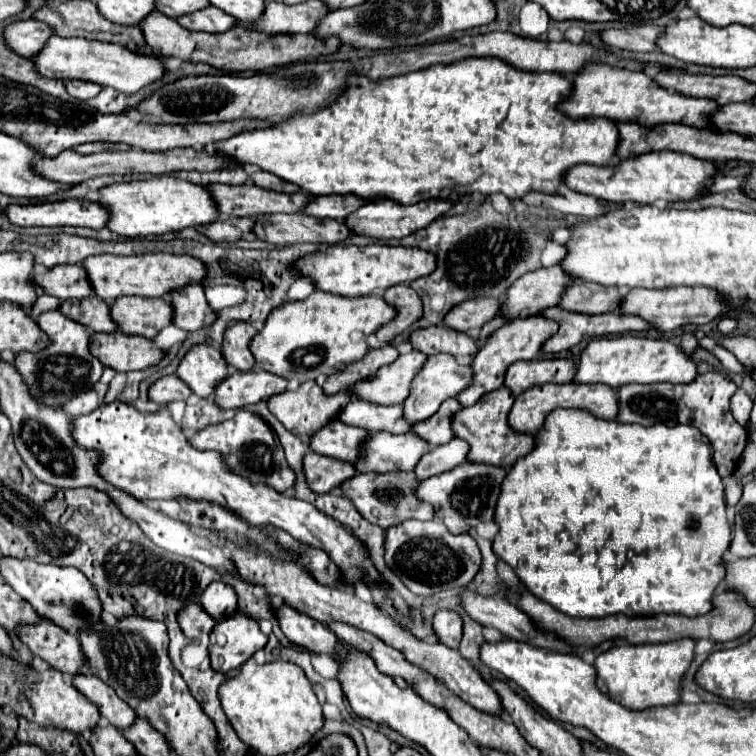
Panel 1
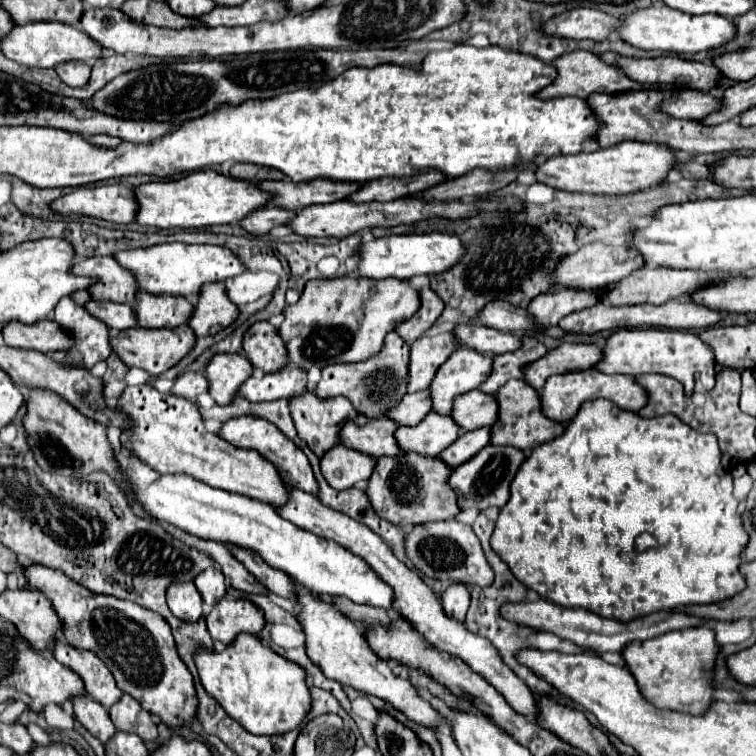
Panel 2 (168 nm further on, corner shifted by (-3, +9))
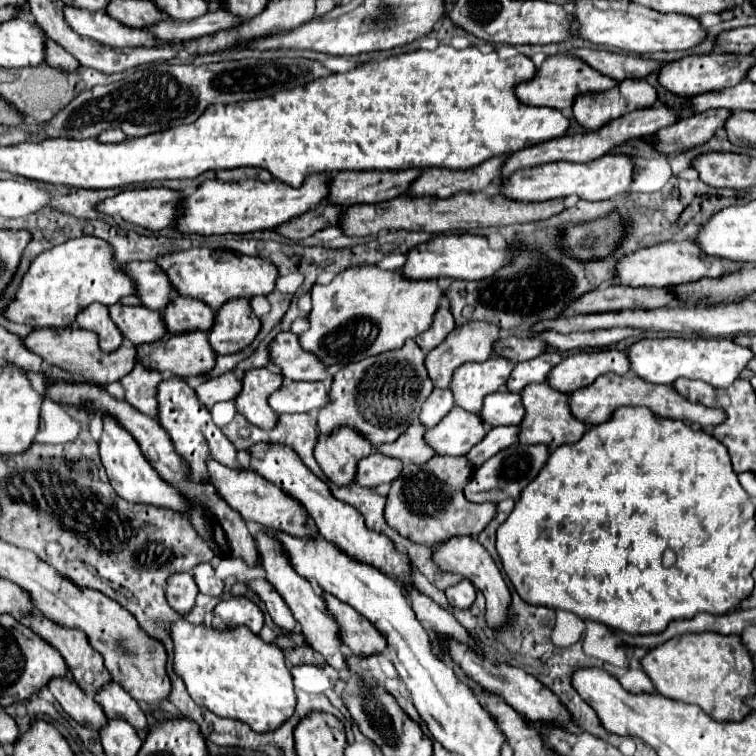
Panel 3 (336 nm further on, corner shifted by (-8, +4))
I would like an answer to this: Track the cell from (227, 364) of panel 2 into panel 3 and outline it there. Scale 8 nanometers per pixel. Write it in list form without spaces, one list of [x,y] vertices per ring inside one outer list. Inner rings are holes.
[[[251,368],[243,372],[243,388],[233,400],[239,414],[243,414],[251,424],[261,428],[273,428],[277,414],[269,408],[267,396],[275,392],[283,382],[283,376],[273,368]]]

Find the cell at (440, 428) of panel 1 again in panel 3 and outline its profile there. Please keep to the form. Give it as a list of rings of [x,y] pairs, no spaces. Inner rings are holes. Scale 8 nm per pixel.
[[[499,390],[489,394],[483,400],[483,408],[479,412],[485,426],[517,426],[523,418],[525,410],[519,394],[511,394],[507,390]]]

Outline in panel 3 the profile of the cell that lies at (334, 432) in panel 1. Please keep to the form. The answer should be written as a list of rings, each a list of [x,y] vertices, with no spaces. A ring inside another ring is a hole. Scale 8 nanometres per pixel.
[[[415,422],[395,442],[379,444],[377,450],[381,454],[387,454],[391,458],[401,460],[403,464],[423,464],[431,456],[435,456],[431,446],[427,446],[423,442],[423,432],[425,432],[425,428],[419,422]]]

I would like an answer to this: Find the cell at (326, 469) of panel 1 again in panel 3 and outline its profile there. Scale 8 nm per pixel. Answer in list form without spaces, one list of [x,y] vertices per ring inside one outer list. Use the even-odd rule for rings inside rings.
[[[373,452],[359,462],[355,482],[359,486],[375,488],[379,484],[393,482],[399,476],[401,468],[403,468],[403,462],[399,462],[395,458],[389,458],[389,456],[383,456],[379,452]]]

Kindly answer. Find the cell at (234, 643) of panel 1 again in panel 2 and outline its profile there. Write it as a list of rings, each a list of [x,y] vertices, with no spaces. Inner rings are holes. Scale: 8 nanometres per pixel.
[[[222,599],[206,615],[208,631],[214,641],[230,645],[238,633],[260,633],[266,625],[264,611],[248,599]]]

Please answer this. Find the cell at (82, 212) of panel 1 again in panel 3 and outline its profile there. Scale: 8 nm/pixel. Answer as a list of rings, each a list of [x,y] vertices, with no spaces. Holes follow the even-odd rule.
[[[133,188],[101,200],[95,210],[105,216],[119,216],[145,230],[157,232],[171,226],[177,218],[179,198],[181,192],[167,188]]]

